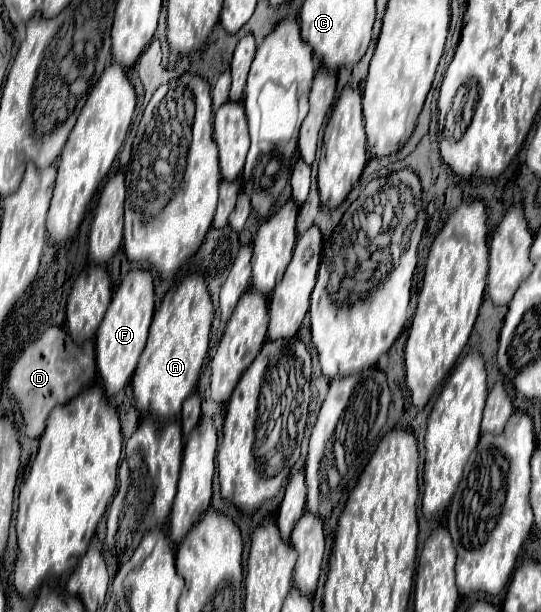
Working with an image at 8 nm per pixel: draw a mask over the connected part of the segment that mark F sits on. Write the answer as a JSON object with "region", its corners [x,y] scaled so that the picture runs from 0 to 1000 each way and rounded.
{"region":[[[244,440],[226,456],[218,475],[211,479],[207,495],[203,495],[203,502],[185,528],[181,547],[177,547],[177,600],[181,600],[181,587],[185,587],[181,609],[189,616],[196,649],[211,649],[240,623],[240,616],[255,596],[259,577],[270,567],[281,515],[285,515],[281,449],[262,440]]]}

